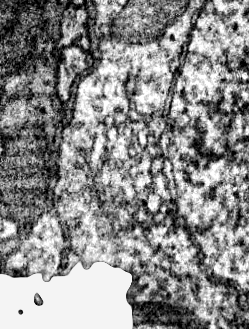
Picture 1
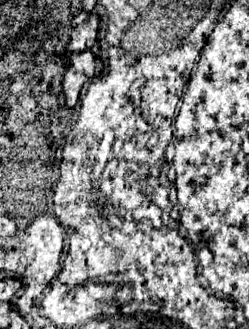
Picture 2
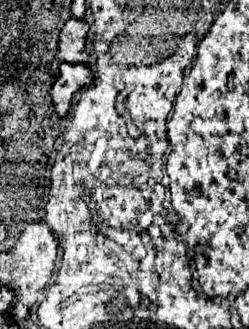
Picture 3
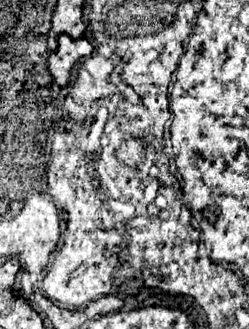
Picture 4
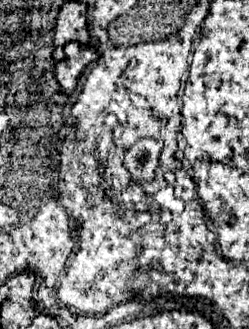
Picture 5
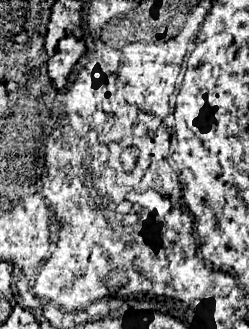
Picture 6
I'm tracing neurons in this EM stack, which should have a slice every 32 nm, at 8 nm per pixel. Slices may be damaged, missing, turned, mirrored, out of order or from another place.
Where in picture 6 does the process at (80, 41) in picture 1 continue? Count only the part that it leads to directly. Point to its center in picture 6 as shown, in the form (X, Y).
(67, 13)

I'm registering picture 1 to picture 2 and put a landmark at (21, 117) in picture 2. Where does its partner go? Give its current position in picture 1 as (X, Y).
(13, 115)

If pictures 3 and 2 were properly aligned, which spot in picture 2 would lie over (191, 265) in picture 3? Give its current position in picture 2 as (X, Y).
(196, 257)

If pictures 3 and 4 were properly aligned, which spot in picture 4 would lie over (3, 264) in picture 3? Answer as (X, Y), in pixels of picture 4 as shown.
(9, 238)

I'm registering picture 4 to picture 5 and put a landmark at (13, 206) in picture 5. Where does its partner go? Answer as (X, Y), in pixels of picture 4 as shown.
(0, 194)

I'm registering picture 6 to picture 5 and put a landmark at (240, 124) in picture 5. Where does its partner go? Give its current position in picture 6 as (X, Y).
(230, 132)

